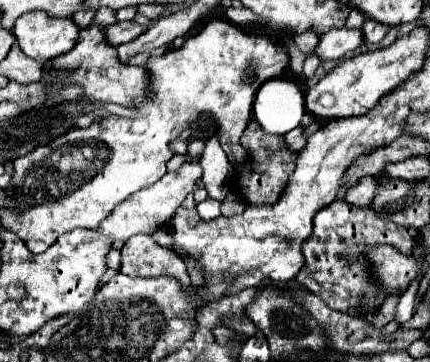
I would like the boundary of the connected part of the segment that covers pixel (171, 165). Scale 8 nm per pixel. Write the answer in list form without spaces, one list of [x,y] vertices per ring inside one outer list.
[[[176,154],[174,155],[171,160],[169,160],[169,162],[167,163],[167,171],[175,171],[178,170],[183,164],[184,162],[190,161],[199,161],[201,158],[201,154],[198,154],[194,157],[189,157],[188,154]]]

